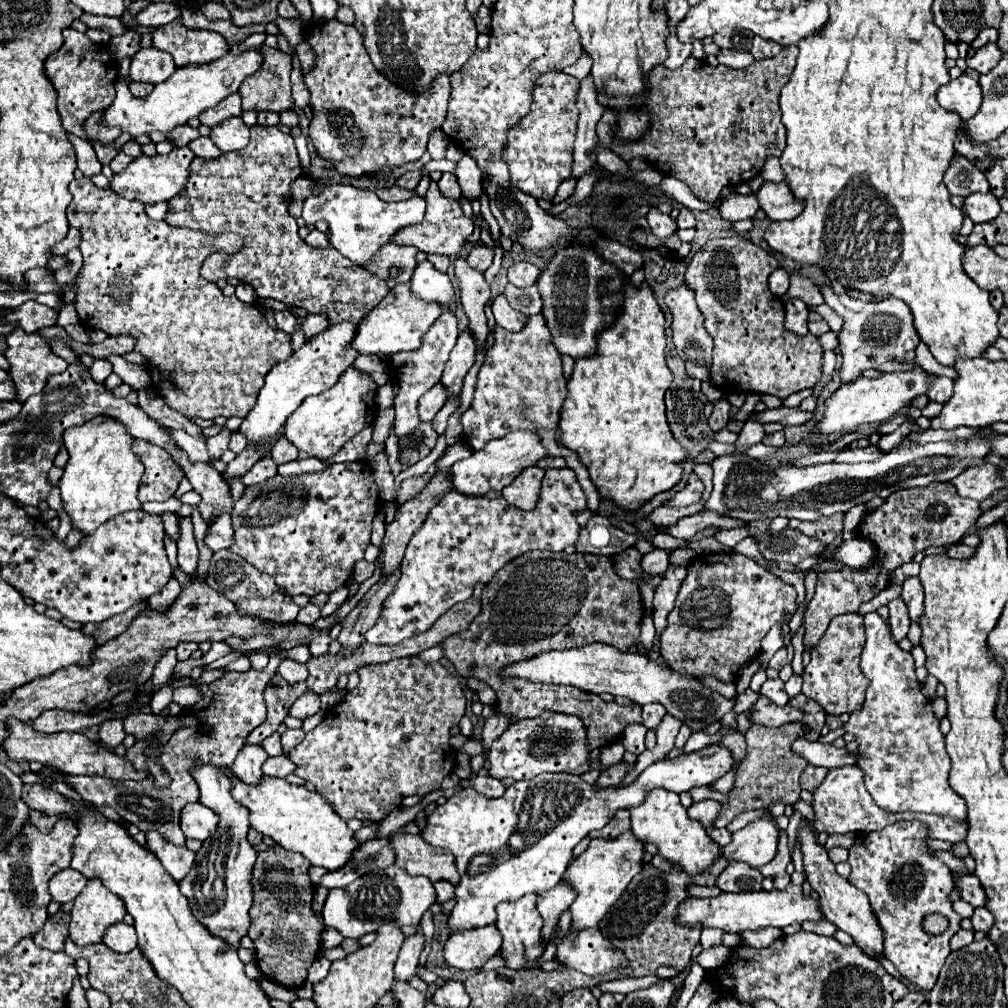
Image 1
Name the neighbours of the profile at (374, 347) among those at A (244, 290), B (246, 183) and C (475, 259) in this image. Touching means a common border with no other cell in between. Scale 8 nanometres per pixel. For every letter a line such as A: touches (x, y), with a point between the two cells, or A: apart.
A: apart
B: touches (375, 306)
C: apart

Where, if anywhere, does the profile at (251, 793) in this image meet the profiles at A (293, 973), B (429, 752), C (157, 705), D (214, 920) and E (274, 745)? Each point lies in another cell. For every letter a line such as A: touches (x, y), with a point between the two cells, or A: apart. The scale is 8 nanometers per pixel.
A: touches (294, 852)
B: touches (331, 805)
C: apart
D: touches (233, 796)
E: apart

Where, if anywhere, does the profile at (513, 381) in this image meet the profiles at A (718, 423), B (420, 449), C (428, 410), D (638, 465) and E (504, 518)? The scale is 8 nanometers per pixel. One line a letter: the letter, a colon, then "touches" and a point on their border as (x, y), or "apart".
A: apart
B: apart
C: apart
D: touches (586, 468)
E: touches (580, 485)

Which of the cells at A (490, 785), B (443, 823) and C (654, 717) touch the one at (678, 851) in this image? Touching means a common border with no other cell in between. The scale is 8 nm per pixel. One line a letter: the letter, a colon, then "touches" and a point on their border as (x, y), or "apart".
A: apart
B: touches (652, 790)
C: apart

